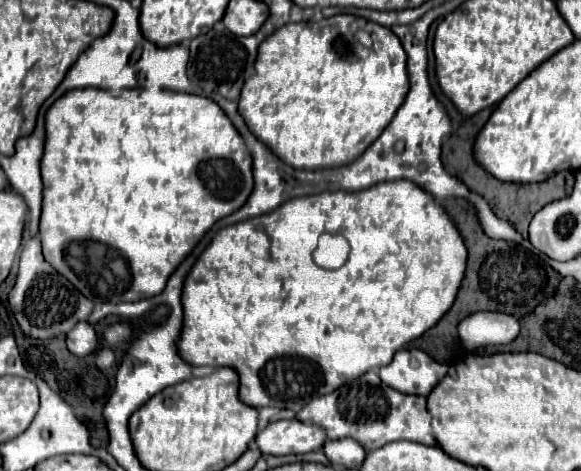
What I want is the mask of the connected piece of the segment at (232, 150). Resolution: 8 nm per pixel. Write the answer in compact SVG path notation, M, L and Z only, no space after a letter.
M77 88L59 98L45 116L47 142L45 154L41 160L41 176L43 176L43 214L41 214L41 240L45 260L53 264L57 272L61 272L83 296L93 302L133 302L145 300L149 296L157 296L165 290L169 276L179 268L179 264L191 254L191 250L199 244L199 240L213 228L213 224L233 212L243 208L253 194L253 156L243 140L243 136L233 128L233 122L225 112L221 112L219 104L209 98L193 96L187 92L173 92L163 88L141 88L141 90L125 90L119 96L107 90L89 90Z

